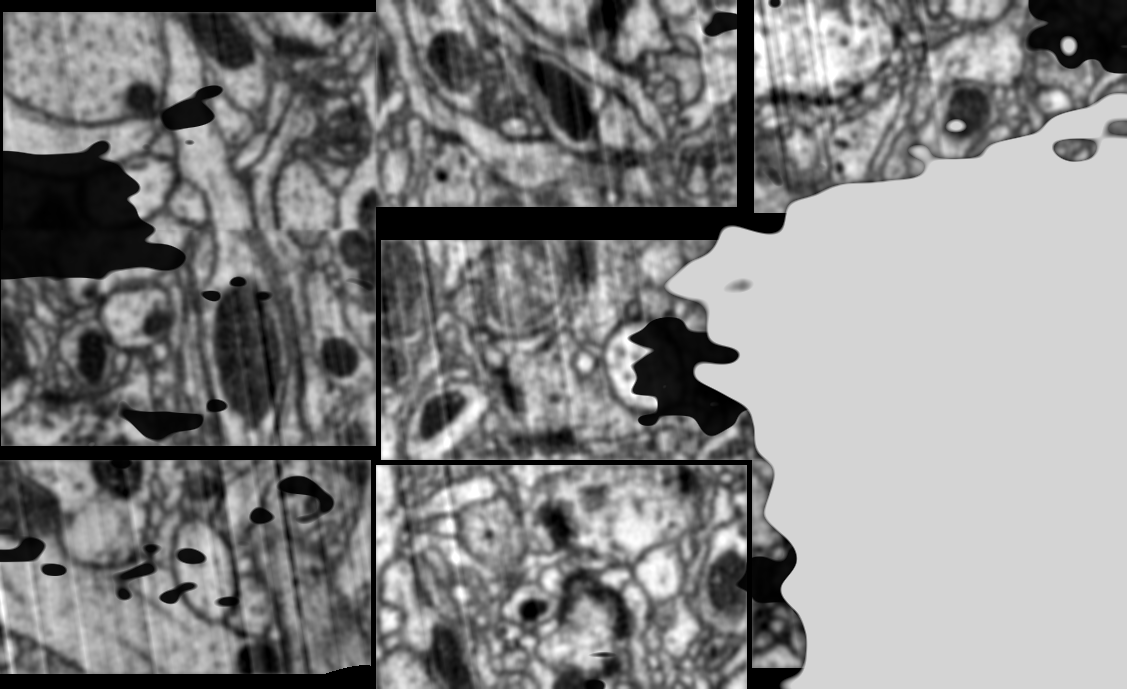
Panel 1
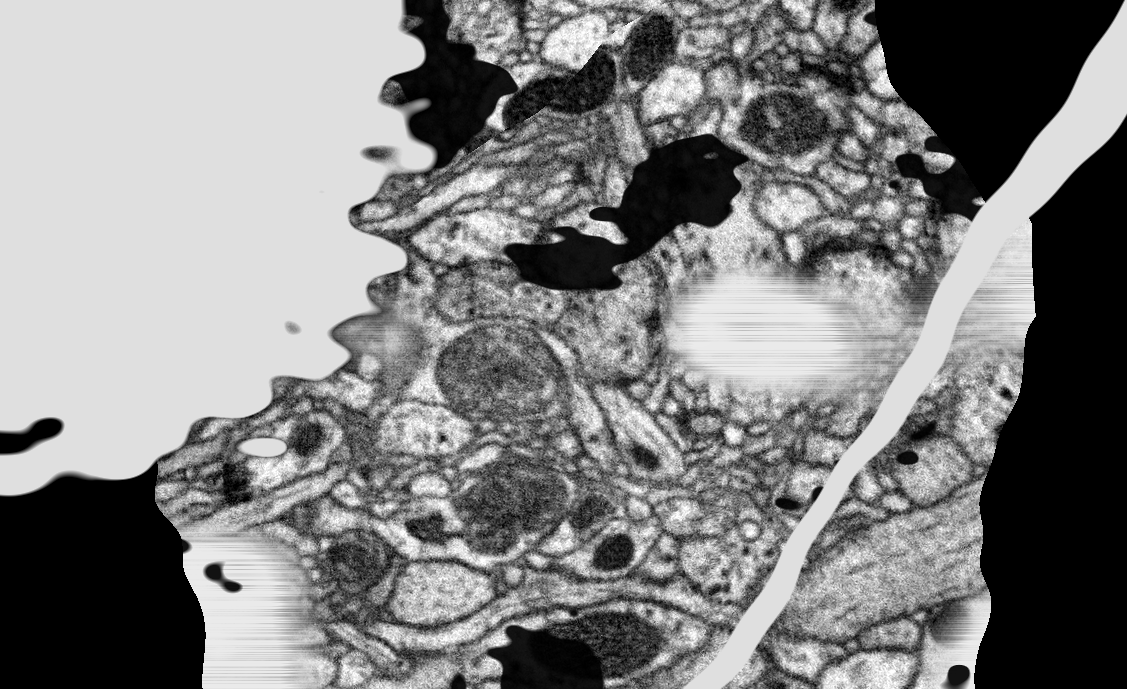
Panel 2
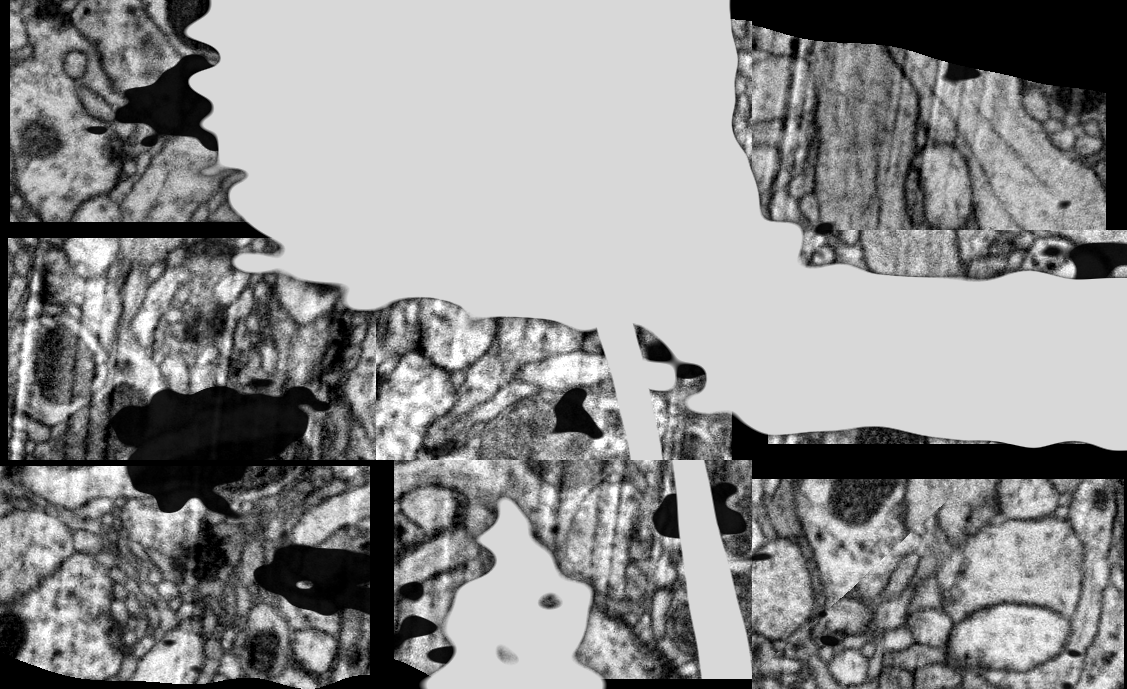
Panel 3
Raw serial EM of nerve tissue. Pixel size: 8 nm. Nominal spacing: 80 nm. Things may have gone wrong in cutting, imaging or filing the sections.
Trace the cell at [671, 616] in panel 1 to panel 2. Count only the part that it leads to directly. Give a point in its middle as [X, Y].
[848, 184]

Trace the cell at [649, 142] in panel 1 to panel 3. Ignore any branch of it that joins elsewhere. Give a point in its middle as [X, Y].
[430, 508]

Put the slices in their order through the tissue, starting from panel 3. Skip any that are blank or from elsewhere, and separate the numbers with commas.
3, 2, 1

